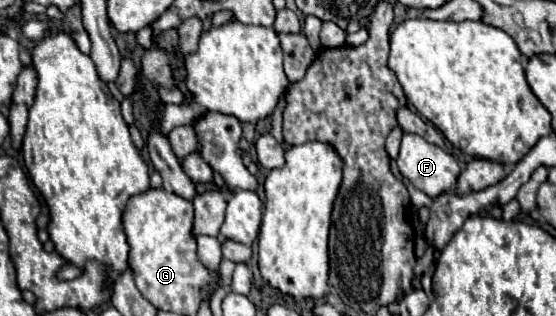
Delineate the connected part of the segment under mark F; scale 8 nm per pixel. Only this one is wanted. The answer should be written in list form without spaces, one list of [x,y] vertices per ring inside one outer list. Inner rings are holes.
[[[404,133],[402,137],[402,145],[400,145],[400,155],[398,155],[398,169],[400,173],[420,191],[424,191],[430,197],[438,197],[450,189],[456,187],[456,179],[460,173],[460,165],[458,161],[446,153],[442,147],[428,143],[426,139],[422,139],[420,135],[414,133]]]

